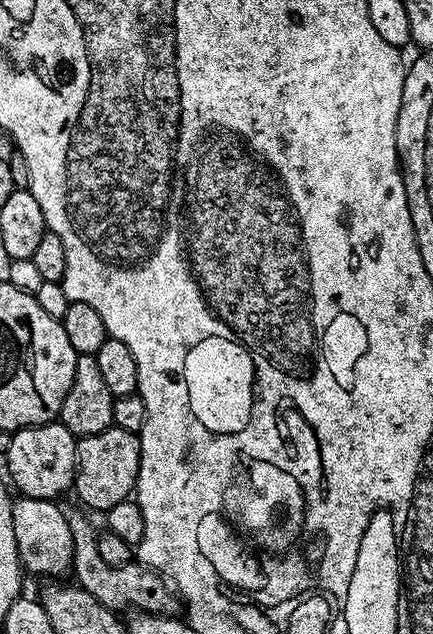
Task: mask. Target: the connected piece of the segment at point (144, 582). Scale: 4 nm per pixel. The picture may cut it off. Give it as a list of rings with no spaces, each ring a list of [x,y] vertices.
[[[68,513],[68,523],[70,525],[70,535],[75,539],[72,548],[72,568],[70,570],[75,584],[81,585],[98,603],[102,603],[106,608],[113,611],[128,609],[137,613],[155,613],[157,615],[176,615],[181,612],[182,602],[174,592],[173,586],[165,578],[161,577],[155,569],[149,569],[147,565],[139,563],[129,563],[122,567],[110,567],[110,563],[105,563],[102,555],[98,555],[98,529],[88,522],[89,514]]]

